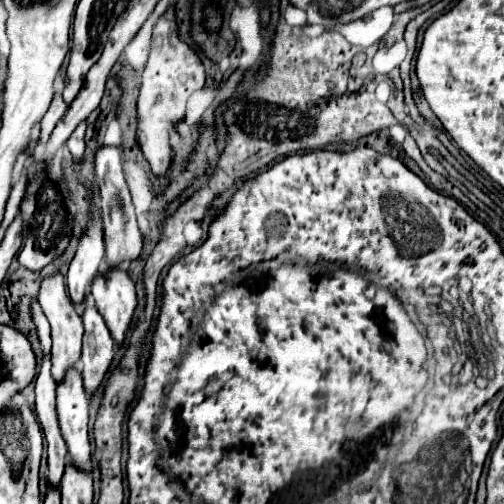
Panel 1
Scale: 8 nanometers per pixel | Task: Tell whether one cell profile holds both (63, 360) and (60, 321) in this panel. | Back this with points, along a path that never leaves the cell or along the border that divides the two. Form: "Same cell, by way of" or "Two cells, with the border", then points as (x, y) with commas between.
Same cell, by way of (61, 340)

